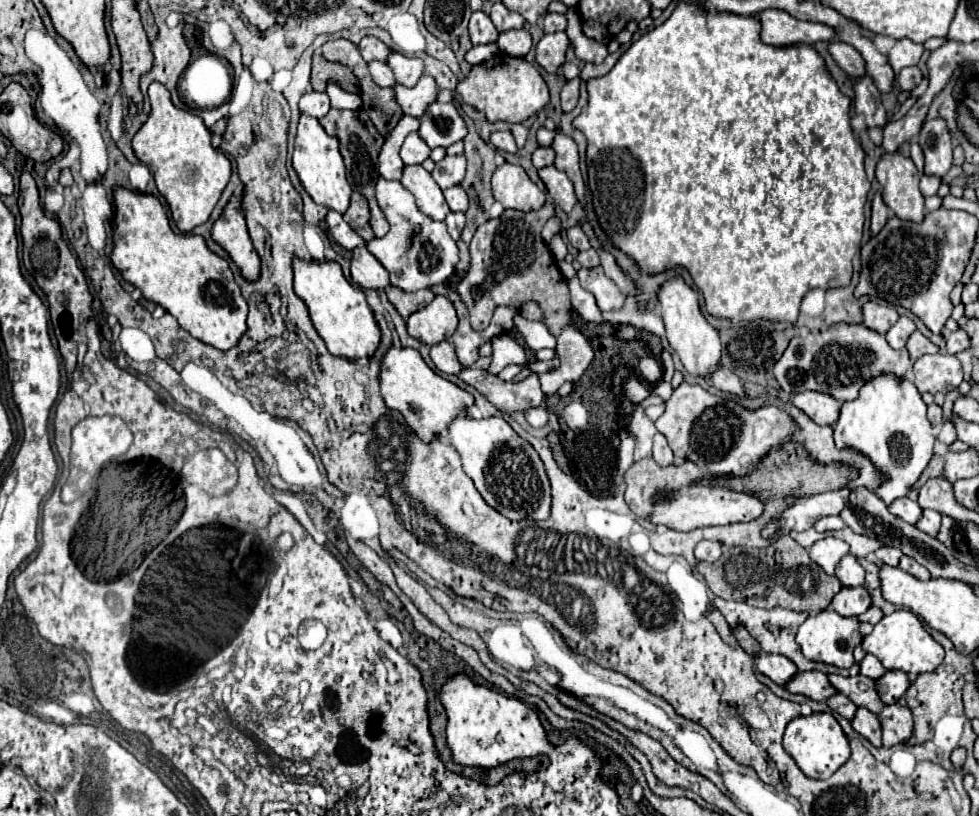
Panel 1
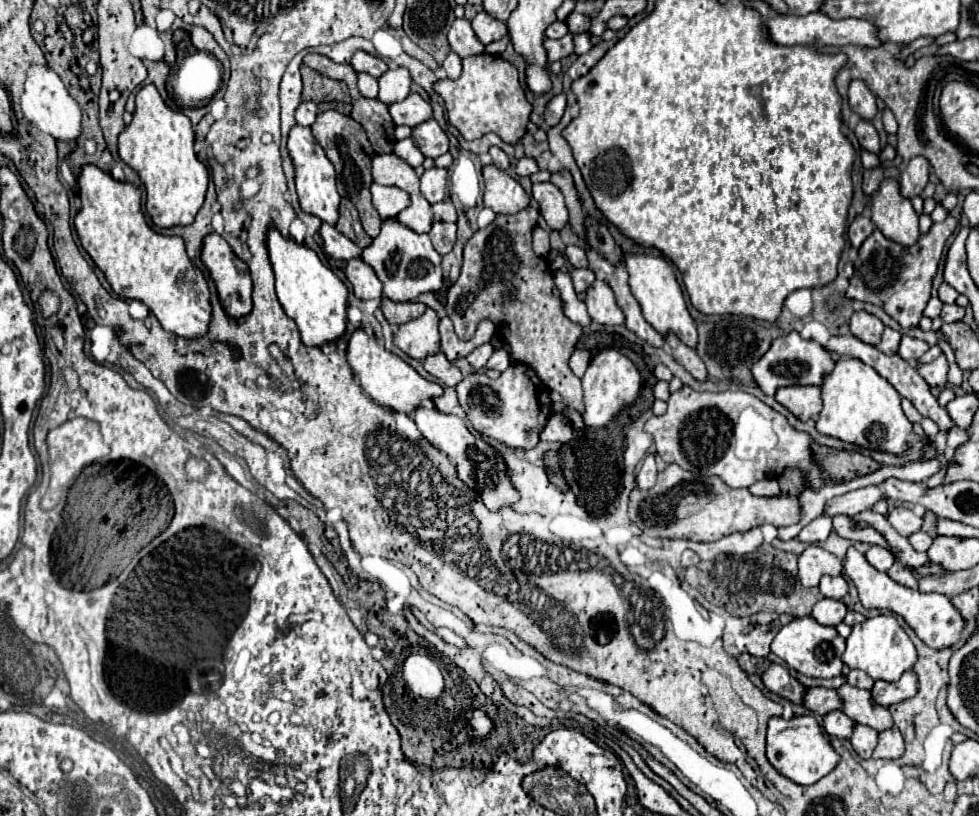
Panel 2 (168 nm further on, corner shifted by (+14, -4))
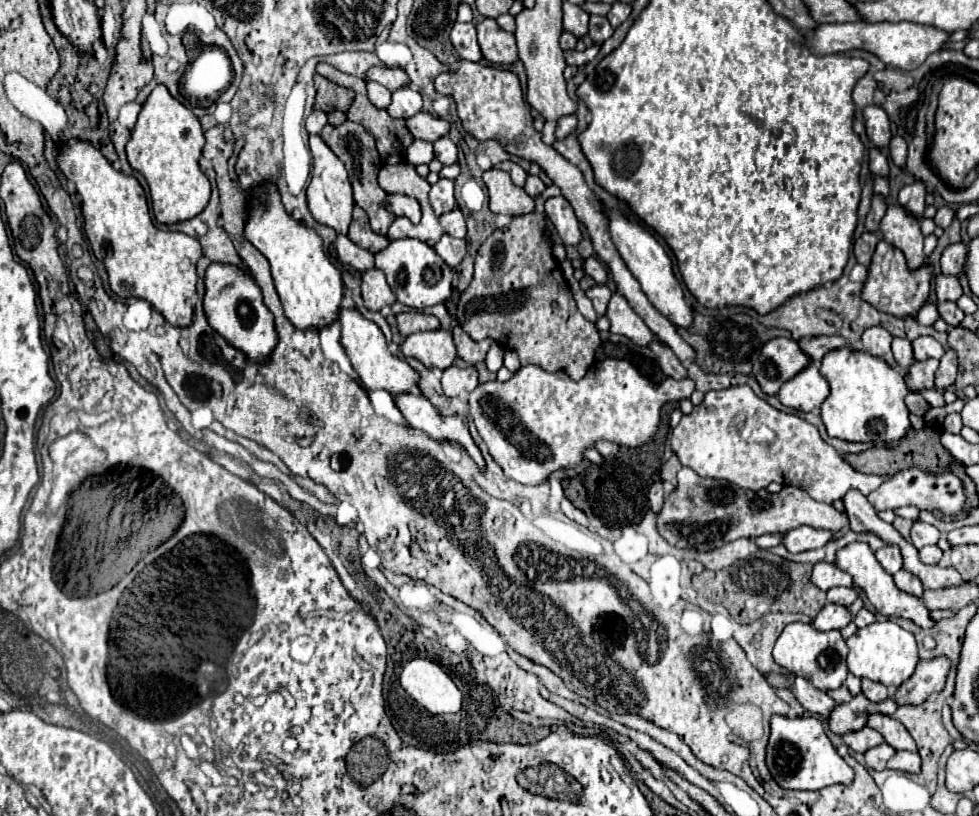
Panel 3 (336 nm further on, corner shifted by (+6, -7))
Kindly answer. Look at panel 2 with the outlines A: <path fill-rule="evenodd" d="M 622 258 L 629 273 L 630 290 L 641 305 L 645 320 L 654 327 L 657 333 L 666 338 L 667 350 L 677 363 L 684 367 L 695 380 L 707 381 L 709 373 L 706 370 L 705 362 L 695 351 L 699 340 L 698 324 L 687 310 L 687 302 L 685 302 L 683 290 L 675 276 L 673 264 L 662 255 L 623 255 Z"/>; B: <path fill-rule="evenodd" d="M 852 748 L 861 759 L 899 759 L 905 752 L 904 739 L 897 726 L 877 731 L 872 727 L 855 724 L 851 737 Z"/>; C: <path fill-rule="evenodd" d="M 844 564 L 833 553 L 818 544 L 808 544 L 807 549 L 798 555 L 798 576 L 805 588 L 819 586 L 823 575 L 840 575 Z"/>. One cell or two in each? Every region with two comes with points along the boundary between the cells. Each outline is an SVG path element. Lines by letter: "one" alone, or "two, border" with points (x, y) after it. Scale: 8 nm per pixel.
A: two, border (666, 338), (670, 334), (675, 335), (694, 350)
B: two, border (878, 731), (876, 744), (871, 754), (872, 757)
C: one

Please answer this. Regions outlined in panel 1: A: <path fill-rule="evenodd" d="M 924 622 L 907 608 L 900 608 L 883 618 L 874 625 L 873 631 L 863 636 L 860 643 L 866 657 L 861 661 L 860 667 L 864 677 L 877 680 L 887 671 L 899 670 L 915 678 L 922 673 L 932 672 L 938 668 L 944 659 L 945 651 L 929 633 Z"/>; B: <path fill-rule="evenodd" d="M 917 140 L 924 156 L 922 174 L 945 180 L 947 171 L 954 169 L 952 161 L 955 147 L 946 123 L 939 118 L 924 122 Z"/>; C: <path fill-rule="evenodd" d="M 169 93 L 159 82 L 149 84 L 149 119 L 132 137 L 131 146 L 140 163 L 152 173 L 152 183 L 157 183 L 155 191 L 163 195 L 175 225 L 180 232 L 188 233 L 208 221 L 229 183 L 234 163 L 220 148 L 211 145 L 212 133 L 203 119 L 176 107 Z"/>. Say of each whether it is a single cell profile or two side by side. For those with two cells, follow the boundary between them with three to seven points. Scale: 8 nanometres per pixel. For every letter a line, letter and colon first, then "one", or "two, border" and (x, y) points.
A: two, border (866, 654), (872, 654), (888, 670)
B: one
C: one

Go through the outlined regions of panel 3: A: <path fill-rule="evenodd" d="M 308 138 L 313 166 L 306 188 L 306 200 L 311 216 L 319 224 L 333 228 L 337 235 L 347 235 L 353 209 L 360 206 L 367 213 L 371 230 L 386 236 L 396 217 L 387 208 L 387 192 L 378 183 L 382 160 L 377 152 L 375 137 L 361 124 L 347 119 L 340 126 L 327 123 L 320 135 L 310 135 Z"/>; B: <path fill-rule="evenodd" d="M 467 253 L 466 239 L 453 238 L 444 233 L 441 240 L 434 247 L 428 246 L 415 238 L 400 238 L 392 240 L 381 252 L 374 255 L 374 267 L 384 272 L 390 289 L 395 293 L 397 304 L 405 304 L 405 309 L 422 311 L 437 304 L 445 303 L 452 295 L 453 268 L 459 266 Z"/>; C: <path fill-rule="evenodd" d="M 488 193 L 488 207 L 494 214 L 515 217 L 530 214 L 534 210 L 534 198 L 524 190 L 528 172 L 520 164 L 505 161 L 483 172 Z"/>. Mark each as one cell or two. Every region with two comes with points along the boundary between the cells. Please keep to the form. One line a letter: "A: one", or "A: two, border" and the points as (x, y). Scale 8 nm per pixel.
A: two, border (320, 135), (322, 141), (344, 164), (348, 180), (351, 184), (353, 201), (356, 205)
B: two, border (434, 247), (434, 251), (451, 269)
C: two, border (498, 166), (516, 185), (523, 188)

